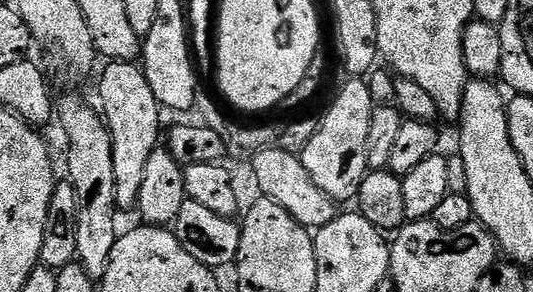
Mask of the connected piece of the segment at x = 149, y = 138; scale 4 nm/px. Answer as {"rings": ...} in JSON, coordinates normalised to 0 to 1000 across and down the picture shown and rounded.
{"rings":[[[214,209],[197,226],[195,253],[188,264],[186,370],[191,377],[193,418],[203,432],[203,459],[210,469],[214,640],[221,640],[218,695],[227,719],[246,719],[259,682],[259,654],[266,647],[274,558],[304,483],[304,363],[289,312],[281,312],[281,284],[274,284],[274,257],[261,219]]]}

